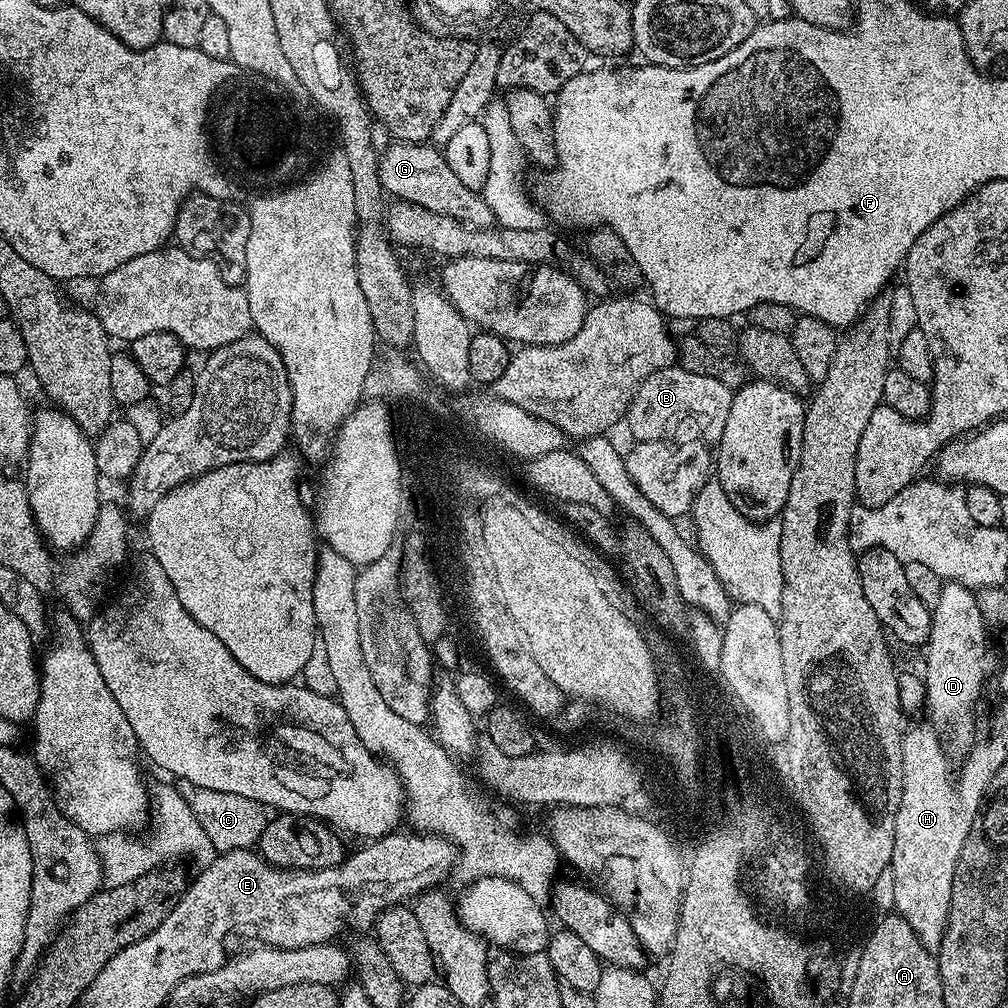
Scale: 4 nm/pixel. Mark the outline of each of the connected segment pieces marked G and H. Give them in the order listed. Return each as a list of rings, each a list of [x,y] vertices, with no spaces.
[[[392,142],[388,149],[379,153],[381,186],[389,197],[417,204],[438,214],[446,214],[472,228],[491,228],[496,224],[490,206],[477,189],[465,186],[446,162],[443,151],[429,143],[406,144]]]
[[[909,727],[902,742],[902,798],[894,822],[893,909],[895,915],[910,922],[910,930],[928,948],[939,949],[950,914],[950,894],[958,854],[966,842],[969,813],[964,813],[960,792],[951,780],[949,753],[937,729]]]

